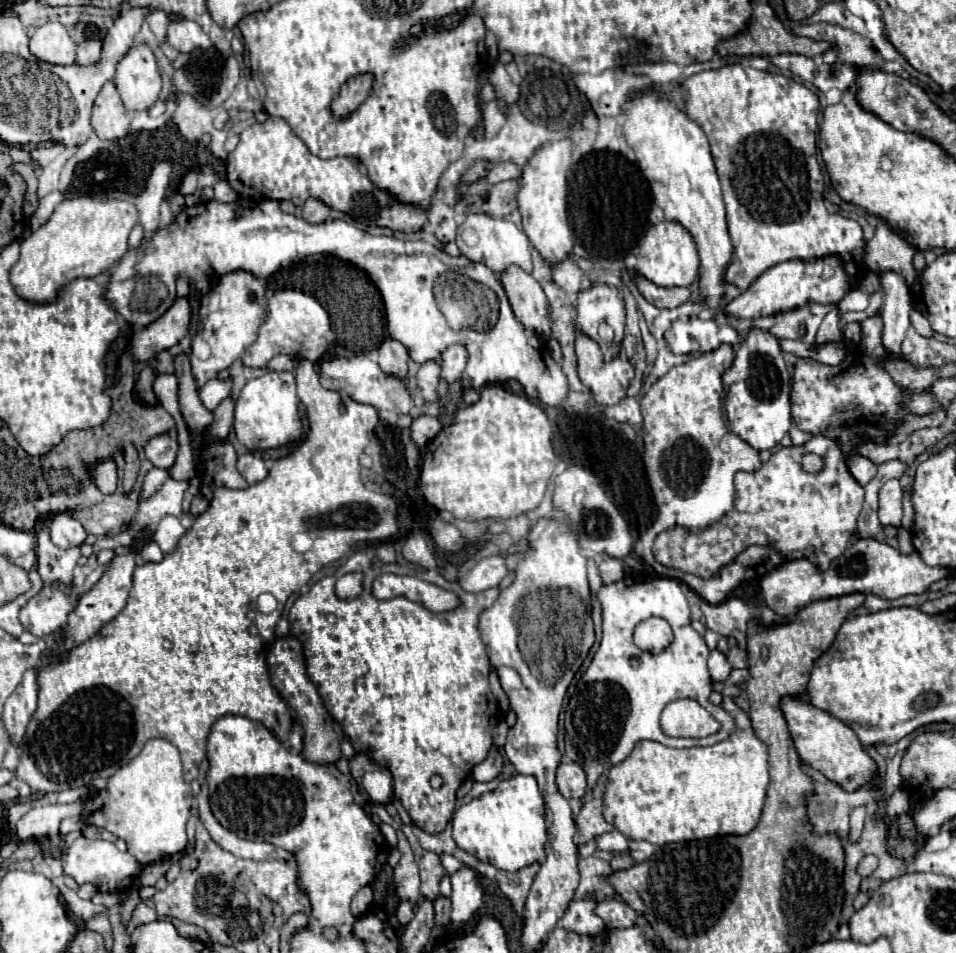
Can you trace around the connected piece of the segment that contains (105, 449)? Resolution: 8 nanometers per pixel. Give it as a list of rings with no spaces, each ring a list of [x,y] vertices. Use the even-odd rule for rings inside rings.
[[[128,353],[122,355],[122,361],[130,361],[130,365],[126,367],[126,373],[122,375],[122,381],[120,385],[109,387],[106,393],[109,397],[112,397],[112,413],[110,417],[106,419],[106,423],[94,427],[94,437],[96,437],[96,457],[106,457],[106,455],[112,455],[118,463],[118,467],[124,467],[124,449],[122,449],[122,441],[124,439],[130,439],[130,443],[136,447],[138,451],[141,463],[145,464],[145,475],[154,465],[146,458],[144,453],[144,445],[156,437],[156,435],[162,435],[166,433],[170,427],[174,427],[174,419],[162,409],[162,407],[142,407],[138,405],[132,398],[133,386],[132,373],[134,373],[134,363],[132,363],[132,357]]]

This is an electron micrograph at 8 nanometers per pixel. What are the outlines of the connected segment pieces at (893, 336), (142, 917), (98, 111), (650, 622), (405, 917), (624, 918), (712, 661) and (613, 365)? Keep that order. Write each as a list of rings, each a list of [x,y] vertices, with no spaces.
[[[888,271],[880,277],[880,283],[886,291],[884,303],[884,331],[882,331],[882,345],[888,353],[896,359],[904,359],[902,355],[902,341],[906,329],[910,327],[910,293],[908,287],[898,287],[898,273]]]
[[[140,903],[140,905],[134,909],[134,915],[132,915],[130,923],[126,924],[127,933],[131,935],[138,925],[152,923],[152,921],[156,921],[156,913],[154,913],[154,909],[148,907],[148,905],[144,905],[144,903]]]
[[[106,83],[94,101],[92,127],[100,139],[120,139],[128,133],[132,117],[124,109],[114,83]]]
[[[650,617],[642,621],[634,631],[634,643],[642,651],[650,653],[662,653],[673,641],[673,631],[664,619]]]
[[[402,901],[400,903],[400,917],[398,917],[398,921],[400,921],[400,929],[398,929],[398,935],[402,935],[402,931],[404,931],[404,927],[410,923],[410,919],[414,917],[414,911],[412,911],[412,903],[410,901]]]
[[[618,899],[600,901],[596,907],[596,913],[604,919],[608,929],[624,929],[624,927],[640,925],[638,913],[630,905],[626,905],[624,901],[618,901]]]
[[[712,651],[710,653],[710,659],[708,659],[708,669],[710,669],[710,675],[712,675],[712,681],[726,681],[732,667],[728,665],[726,657],[720,653],[720,651]]]
[[[576,331],[576,357],[580,381],[600,405],[616,405],[626,395],[634,379],[634,365],[624,355],[606,361],[600,345],[582,331]]]

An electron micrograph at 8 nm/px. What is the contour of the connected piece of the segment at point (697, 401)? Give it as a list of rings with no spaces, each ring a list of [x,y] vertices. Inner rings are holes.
[[[722,345],[716,351],[702,353],[688,363],[670,369],[658,379],[640,399],[640,411],[644,417],[642,439],[644,439],[644,467],[650,481],[650,489],[657,506],[657,517],[652,526],[640,535],[634,553],[648,563],[658,575],[678,579],[694,589],[702,599],[712,605],[722,603],[728,593],[744,579],[744,575],[732,575],[730,567],[720,569],[714,577],[702,579],[688,575],[654,561],[652,543],[656,535],[682,525],[690,531],[700,531],[716,523],[726,511],[734,497],[734,473],[756,471],[762,461],[754,447],[744,443],[740,437],[728,433],[722,423],[722,373],[732,365],[734,347]]]

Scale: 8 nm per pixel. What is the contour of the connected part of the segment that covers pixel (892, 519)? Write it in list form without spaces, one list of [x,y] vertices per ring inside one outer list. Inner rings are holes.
[[[890,479],[884,483],[882,493],[880,493],[880,511],[882,511],[882,525],[900,527],[900,521],[902,521],[902,487],[900,487],[900,481]]]

